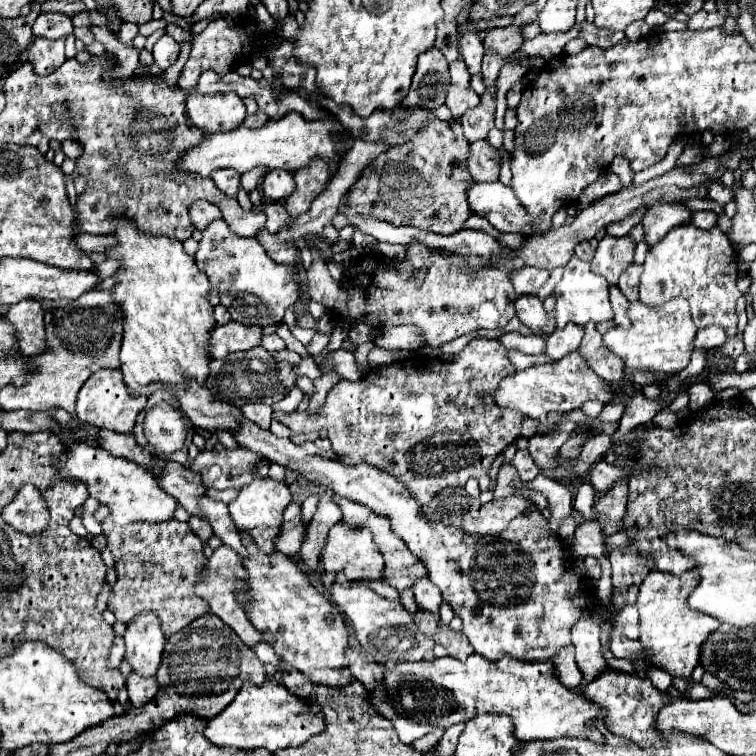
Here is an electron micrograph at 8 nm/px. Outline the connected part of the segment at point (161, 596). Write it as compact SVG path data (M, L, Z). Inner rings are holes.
M112 516L102 522L108 548L116 560L118 582L108 600L108 608L120 622L132 622L140 610L154 610L162 622L164 636L180 632L188 622L208 612L208 604L194 594L198 574L206 564L202 540L186 522L132 522L126 526L114 524Z

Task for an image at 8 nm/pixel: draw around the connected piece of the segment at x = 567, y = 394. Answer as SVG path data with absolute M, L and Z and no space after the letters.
M570 352L564 358L548 364L532 364L526 370L516 370L502 378L500 386L494 390L494 400L498 406L518 410L530 418L546 422L546 414L550 412L572 412L582 406L586 400L600 400L606 404L612 400L612 388L606 380L596 376L580 352Z

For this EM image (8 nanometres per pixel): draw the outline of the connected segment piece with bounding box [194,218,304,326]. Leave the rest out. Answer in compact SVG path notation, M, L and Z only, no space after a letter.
M222 218L214 220L212 224L208 224L202 230L202 240L198 242L198 250L196 250L194 258L196 258L196 266L208 276L210 284L214 288L218 288L220 304L226 306L230 320L236 320L240 324L274 326L276 322L282 322L284 310L288 306L300 304L304 300L296 270L288 270L288 266L276 266L276 262L272 262L268 258L268 254L264 254L264 248L260 246L260 242L256 238L244 238L244 236L234 234L232 230L228 230L228 224Z

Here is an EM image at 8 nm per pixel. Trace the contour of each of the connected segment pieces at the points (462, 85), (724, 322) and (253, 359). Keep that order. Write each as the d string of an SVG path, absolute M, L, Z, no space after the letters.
M464 60L450 64L450 90L446 96L446 106L454 116L462 116L468 108L474 108L480 102L480 96L470 88L470 72L464 66Z
M680 224L648 250L644 272L640 276L640 302L660 306L676 296L682 296L690 304L696 328L716 324L726 330L728 338L734 338L738 322L736 300L742 296L736 288L736 278L736 252L720 226L702 230L692 224Z
M260 346L232 354L232 358L224 360L212 360L210 362L210 376L208 376L208 386L214 388L214 398L220 398L236 408L250 404L250 402L264 402L268 406L276 404L284 394L288 392L290 386L296 384L296 374L292 372L290 362L276 362L272 354Z

